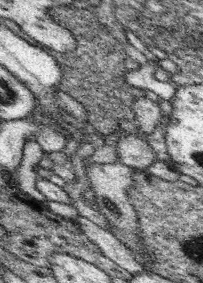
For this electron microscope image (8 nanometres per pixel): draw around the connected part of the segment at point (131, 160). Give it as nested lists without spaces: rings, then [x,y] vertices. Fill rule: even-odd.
[[[138,128],[138,134],[128,133],[119,138],[115,144],[118,152],[118,164],[130,168],[147,169],[157,161],[157,153],[148,143],[147,133]]]

